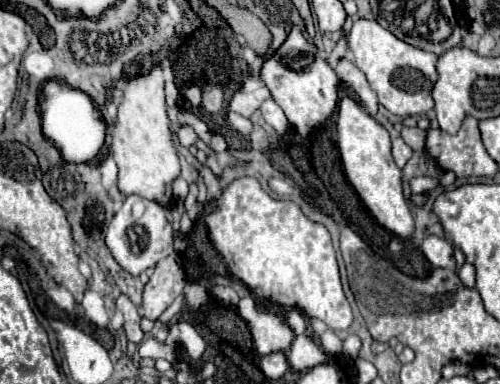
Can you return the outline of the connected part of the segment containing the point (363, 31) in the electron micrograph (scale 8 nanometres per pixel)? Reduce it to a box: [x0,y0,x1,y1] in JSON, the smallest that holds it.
[349,19,437,115]

